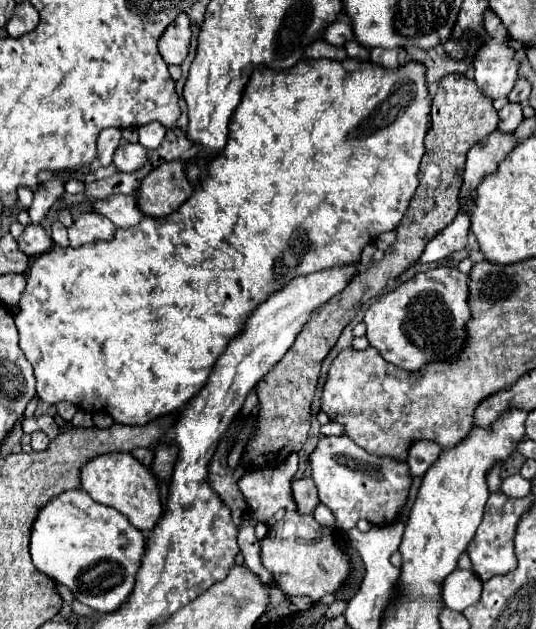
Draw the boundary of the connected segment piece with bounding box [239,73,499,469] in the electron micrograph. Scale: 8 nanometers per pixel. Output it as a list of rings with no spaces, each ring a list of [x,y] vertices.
[[[449,73],[439,81],[439,89],[431,103],[431,127],[425,137],[425,155],[421,159],[419,169],[419,187],[415,191],[415,197],[411,199],[407,213],[395,229],[395,243],[385,251],[385,257],[381,261],[369,265],[365,271],[355,275],[347,289],[339,293],[339,297],[333,297],[327,305],[313,313],[311,321],[307,323],[307,329],[299,333],[295,345],[287,351],[283,361],[279,361],[279,365],[275,365],[275,369],[271,369],[271,373],[267,373],[265,379],[257,385],[257,429],[251,435],[251,441],[247,443],[239,465],[249,469],[279,465],[291,453],[297,453],[303,447],[309,431],[311,403],[315,397],[323,359],[337,343],[345,325],[349,325],[351,319],[357,315],[365,297],[377,297],[391,279],[397,279],[401,273],[405,273],[407,267],[421,257],[425,245],[455,219],[457,211],[461,209],[459,191],[463,185],[467,151],[475,143],[485,139],[493,129],[497,129],[497,123],[499,115],[493,107],[493,99],[485,93],[479,93],[479,87],[473,79],[467,79],[459,73]]]

